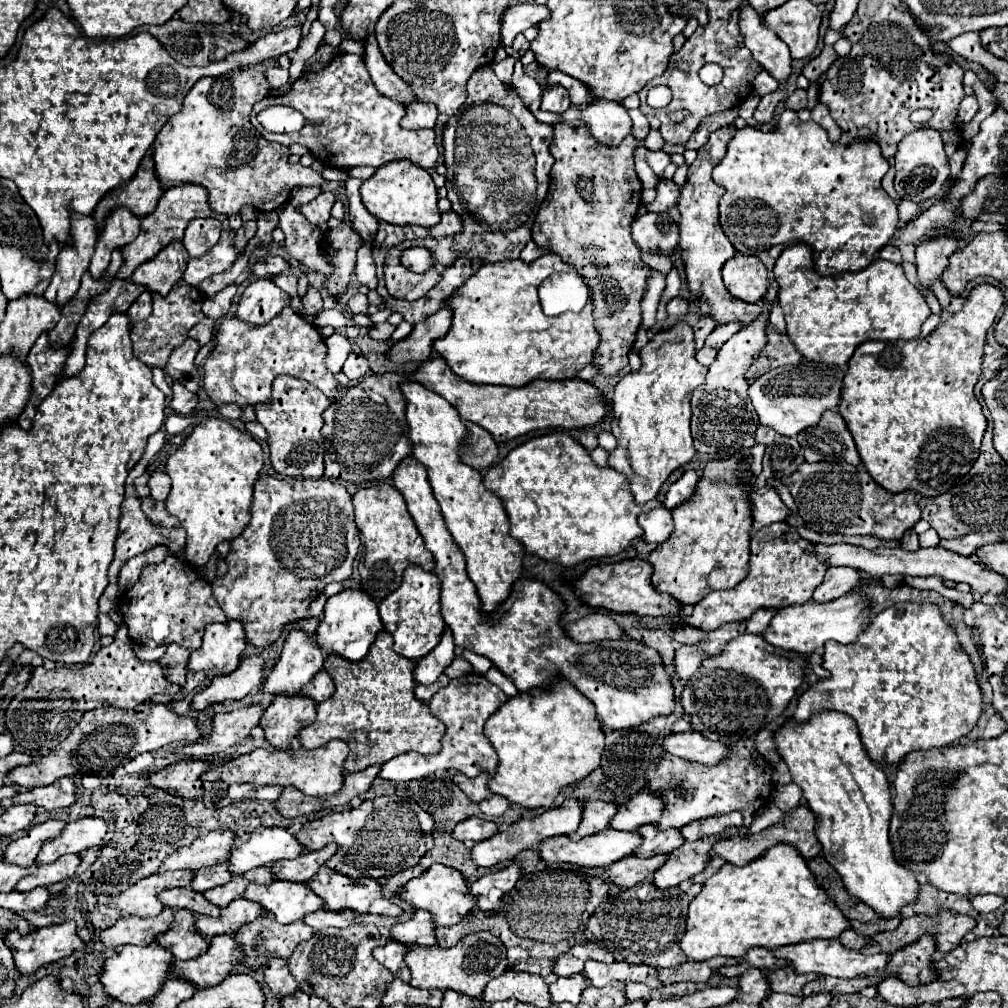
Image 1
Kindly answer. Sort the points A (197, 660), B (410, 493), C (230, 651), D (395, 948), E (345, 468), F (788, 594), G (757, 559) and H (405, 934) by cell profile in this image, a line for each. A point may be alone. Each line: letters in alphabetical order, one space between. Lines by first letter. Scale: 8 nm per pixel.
A C
B
D
E
F G
H

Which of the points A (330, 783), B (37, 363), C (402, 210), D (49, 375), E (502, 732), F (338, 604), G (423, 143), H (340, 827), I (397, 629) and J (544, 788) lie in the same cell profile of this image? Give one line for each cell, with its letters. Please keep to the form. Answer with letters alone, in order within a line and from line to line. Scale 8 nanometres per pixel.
A
B D
C
E J
F
G
H
I

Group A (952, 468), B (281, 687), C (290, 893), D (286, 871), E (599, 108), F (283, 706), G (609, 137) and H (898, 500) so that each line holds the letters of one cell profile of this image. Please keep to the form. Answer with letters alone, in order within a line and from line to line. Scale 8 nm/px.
A
B
C
D
E G
F
H

